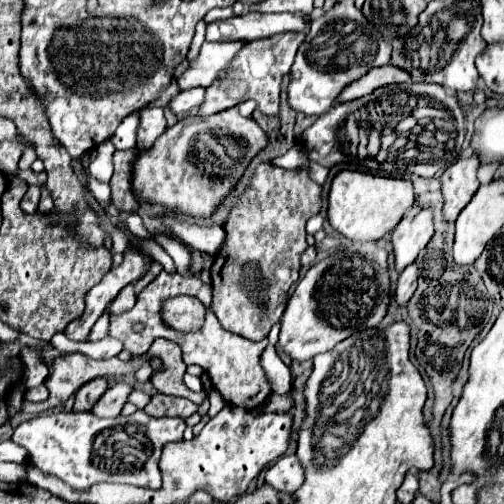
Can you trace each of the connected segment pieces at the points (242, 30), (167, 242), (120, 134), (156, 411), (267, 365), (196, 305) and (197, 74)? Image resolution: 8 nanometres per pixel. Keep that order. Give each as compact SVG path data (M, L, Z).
M246 13L226 21L214 21L206 25L206 41L252 41L286 31L308 33L308 23L300 15L292 13Z
M156 231L156 233L154 233L154 241L174 259L174 263L176 263L176 267L178 267L178 273L182 273L184 277L188 277L188 271L186 271L186 269L188 269L188 263L190 263L188 251L186 251L178 241L166 237L166 231Z
M134 111L132 115L128 115L120 127L114 133L114 139L110 139L114 143L116 149L134 149L136 145L136 127L138 127L138 111Z
M158 393L152 397L152 401L146 405L144 411L152 417L182 417L182 419L186 419L198 411L198 405L194 405L192 401L186 401L186 399L176 399L176 397Z
M280 322L276 323L268 334L270 345L266 347L264 355L262 355L262 367L268 375L268 381L272 385L272 391L278 395L286 395L290 391L290 369L280 361L278 353L276 353L276 344L280 332Z
M170 297L162 305L164 323L181 332L198 331L204 320L204 305L194 297Z
M202 43L200 53L190 61L188 69L178 77L178 89L188 91L194 87L208 87L220 71L224 71L244 43Z

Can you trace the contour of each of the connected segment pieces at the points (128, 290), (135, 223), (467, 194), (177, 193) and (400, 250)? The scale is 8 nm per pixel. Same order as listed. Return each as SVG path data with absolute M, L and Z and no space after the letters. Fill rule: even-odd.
M128 285L124 287L116 299L110 303L110 311L112 313L124 313L124 311L130 311L136 303L136 295L134 295L134 285Z
M130 213L128 219L126 219L126 225L128 225L128 229L130 229L134 235L142 235L142 237L150 235L150 233L146 231L146 227L142 225L142 219L140 219L138 213Z
M462 157L442 173L442 195L444 195L444 219L456 221L460 211L470 203L478 191L478 157Z
M236 107L216 113L208 119L200 119L198 115L180 119L174 127L166 129L156 139L152 149L138 153L138 157L134 161L134 175L132 175L134 195L148 199L152 203L160 203L172 211L182 211L192 217L210 217L210 213L216 209L216 205L234 189L236 181L240 179L240 175L244 173L244 169L248 167L252 157L256 157L256 153L260 153L266 145L268 145L266 133L258 127L258 123L254 119L248 119L248 117L240 119ZM200 123L204 123L204 131L198 133Z
M414 205L412 209L406 211L404 219L392 231L392 245L394 245L398 271L406 269L432 239L432 235L434 235L432 219L434 217L432 217L430 207Z

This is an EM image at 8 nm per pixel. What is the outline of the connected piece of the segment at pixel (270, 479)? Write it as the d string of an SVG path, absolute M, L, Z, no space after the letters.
M284 455L266 471L266 483L284 493L294 493L304 483L304 469L296 455Z

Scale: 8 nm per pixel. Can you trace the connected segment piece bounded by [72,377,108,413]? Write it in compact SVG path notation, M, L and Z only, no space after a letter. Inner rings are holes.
M98 377L98 379L92 379L88 381L86 385L82 385L78 391L76 391L76 401L74 401L74 413L84 413L84 411L92 411L92 407L96 405L96 401L104 395L106 391L106 379L104 377Z

